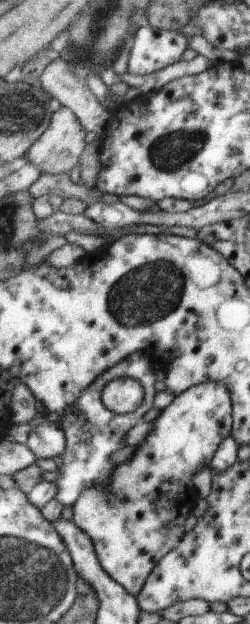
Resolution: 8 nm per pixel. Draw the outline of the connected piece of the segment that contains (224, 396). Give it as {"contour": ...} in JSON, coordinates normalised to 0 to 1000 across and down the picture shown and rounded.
{"contour":[[[816,611],[712,630],[672,652],[640,657],[640,663],[608,676],[600,694],[540,716],[528,736],[472,744],[472,752],[456,752],[440,774],[416,777],[408,787],[392,777],[336,784],[288,811],[292,835],[372,870],[372,881],[404,912],[512,952],[544,958],[596,920],[680,880],[708,878],[736,854],[728,835],[752,822],[632,822],[632,813],[648,819],[680,819],[680,806],[696,806],[680,796],[704,796],[720,790],[720,780],[744,790],[744,780],[760,780],[760,764],[792,758],[816,745],[844,742],[856,726],[912,699],[928,681],[932,644],[920,643],[920,623],[904,623],[904,617]]]}

